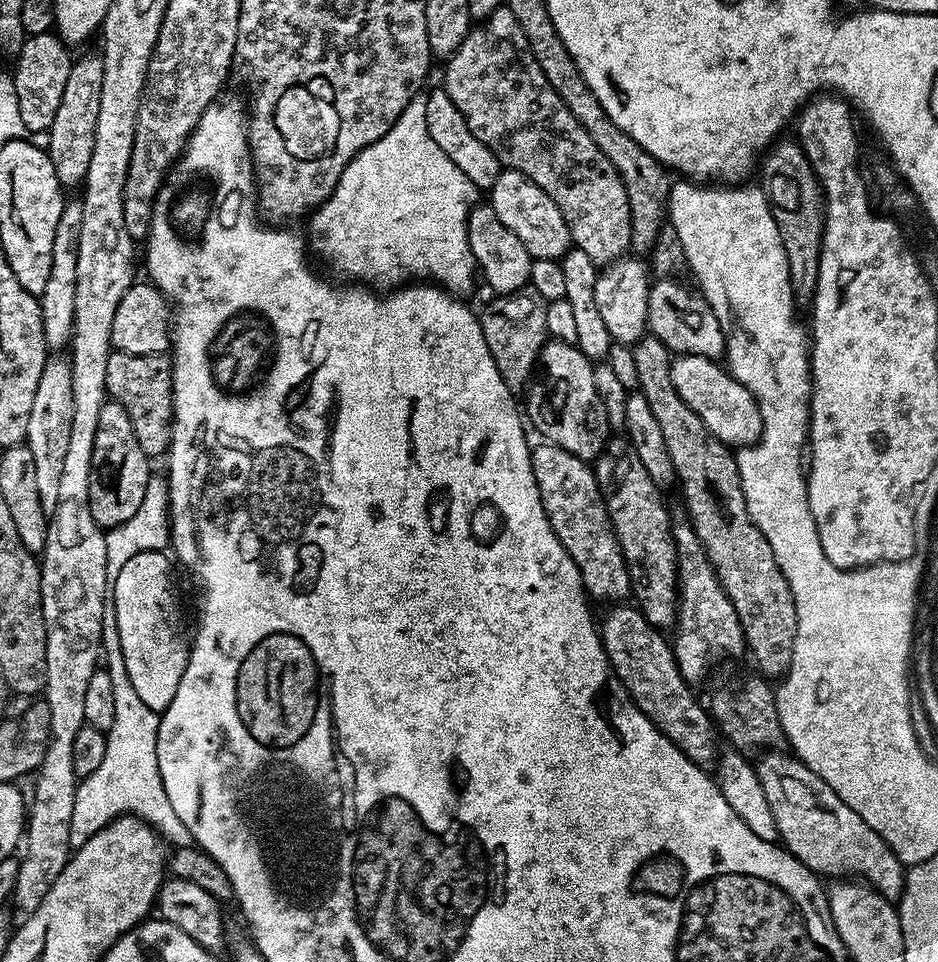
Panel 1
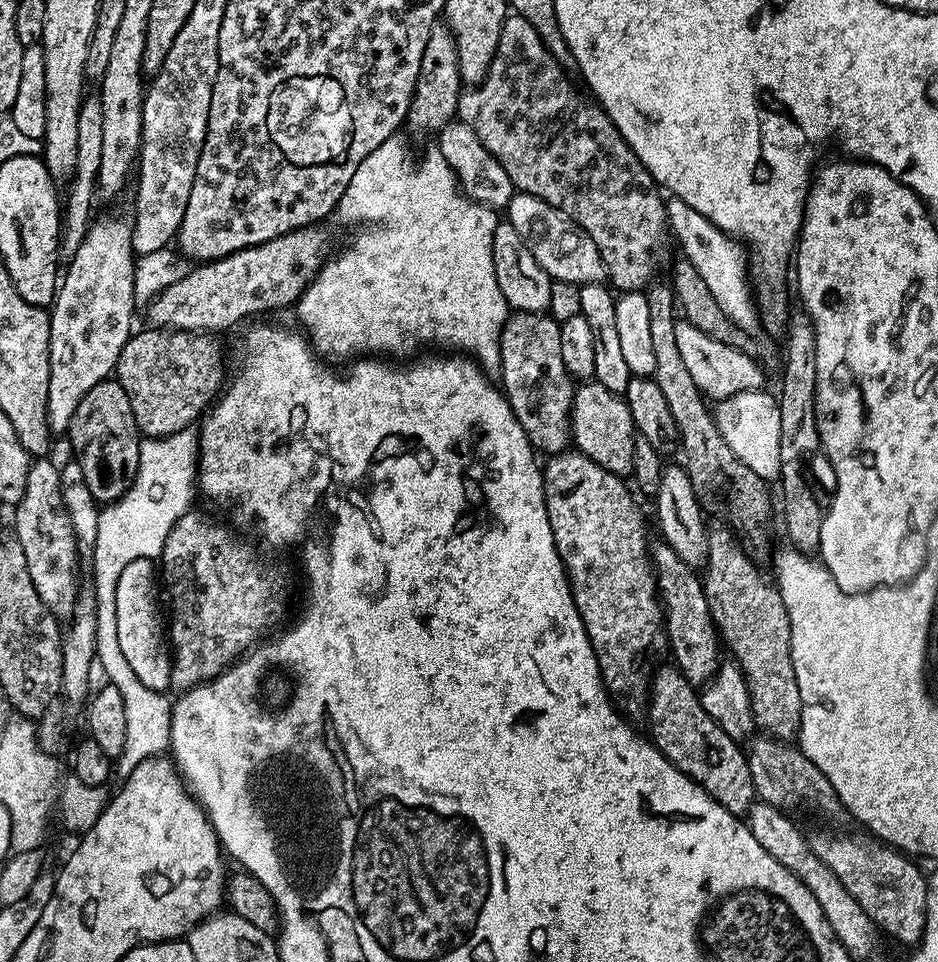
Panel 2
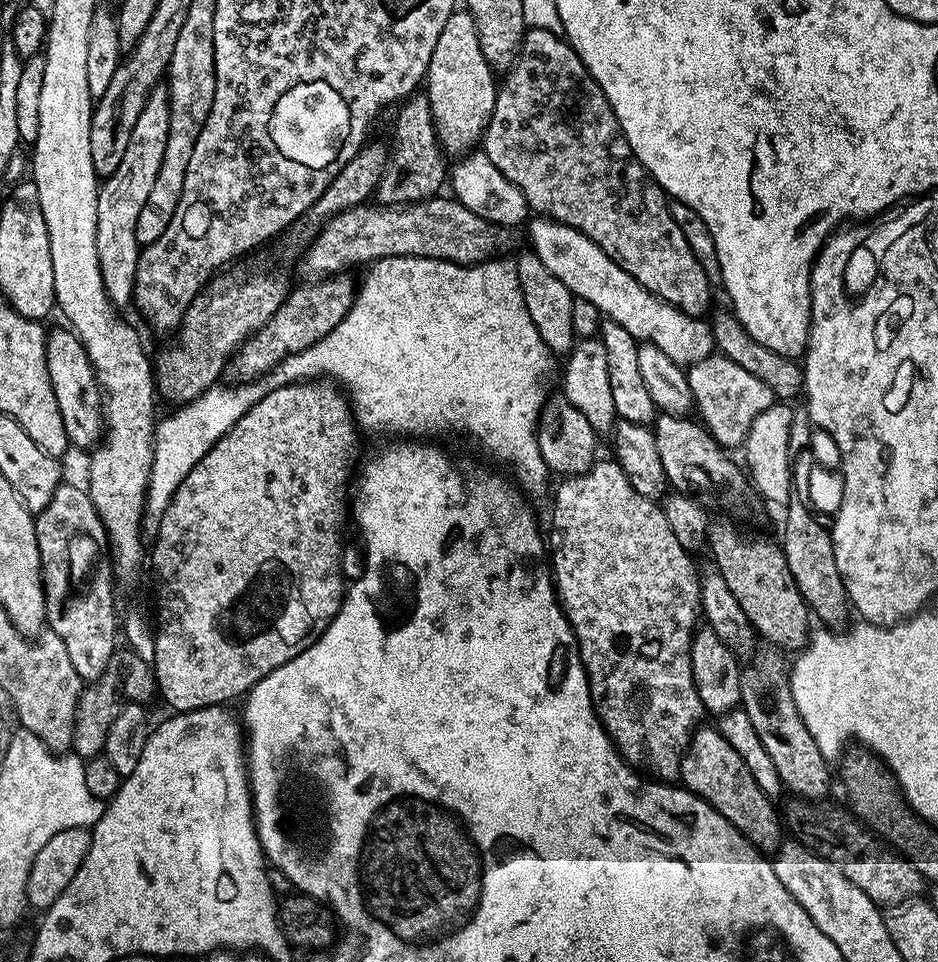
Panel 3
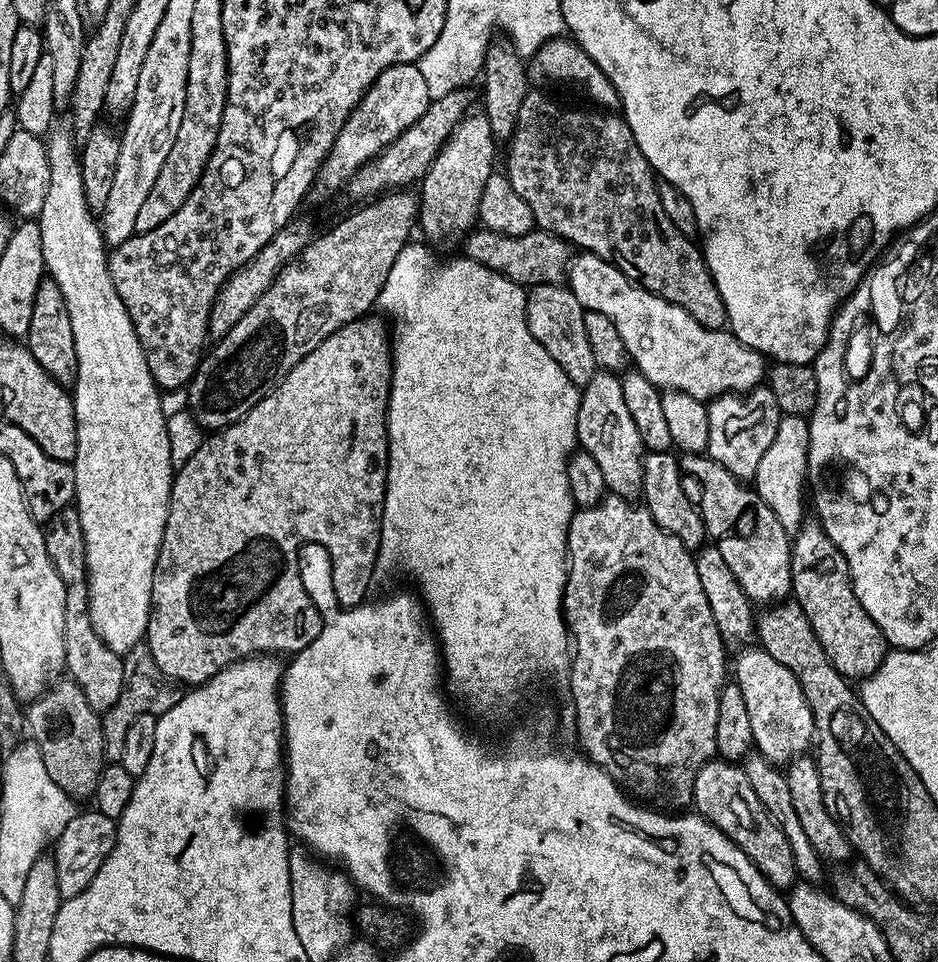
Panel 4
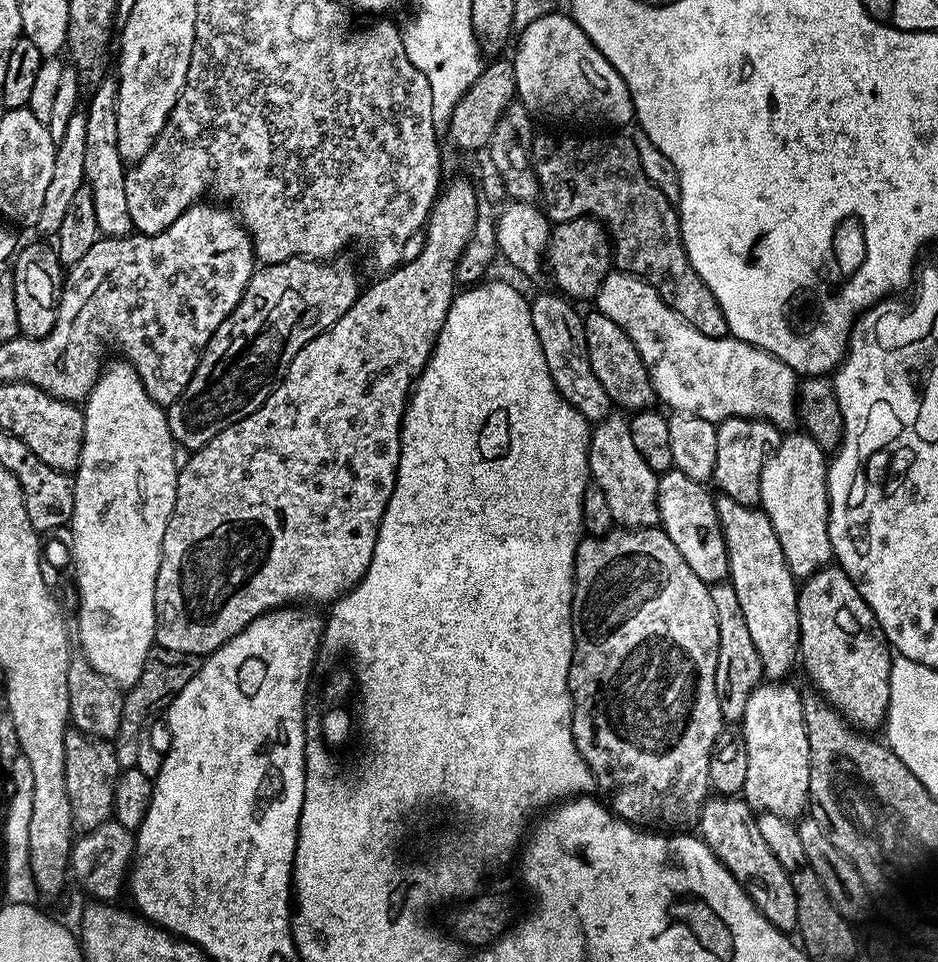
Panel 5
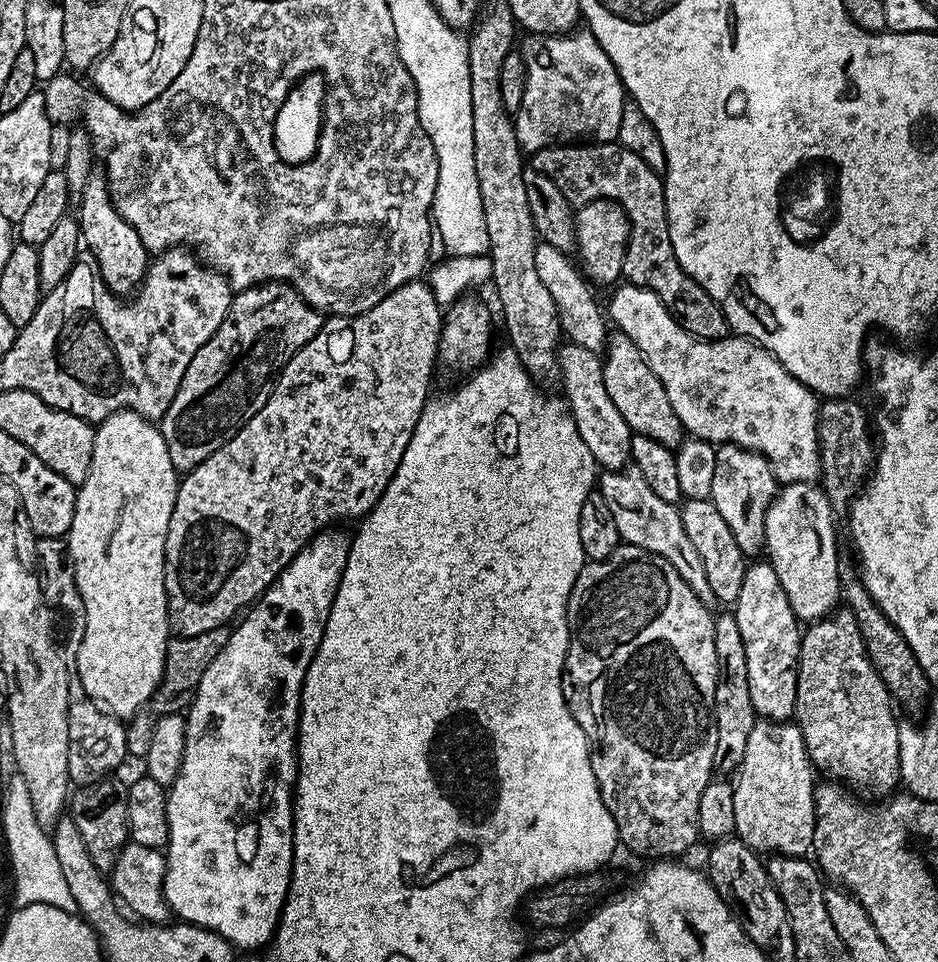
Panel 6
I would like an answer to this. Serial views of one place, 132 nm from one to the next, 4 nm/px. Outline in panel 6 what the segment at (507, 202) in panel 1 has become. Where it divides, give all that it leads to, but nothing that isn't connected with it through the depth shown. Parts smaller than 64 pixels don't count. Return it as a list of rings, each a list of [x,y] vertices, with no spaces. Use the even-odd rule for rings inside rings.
[[[627,282],[621,283],[615,291],[616,290],[617,292],[612,296],[612,301],[606,304],[607,319],[611,321],[619,331],[626,333],[638,346],[638,350],[642,350],[642,354],[648,359],[648,364],[654,370],[654,374],[658,374],[662,386],[666,386],[666,394],[674,406],[674,414],[678,414],[678,418],[682,422],[682,426],[686,429],[689,437],[704,437],[707,438],[710,443],[717,446],[721,444],[737,444],[743,448],[749,448],[751,452],[757,452],[759,456],[764,456],[768,459],[768,465],[772,467],[772,473],[775,474],[777,481],[779,481],[781,485],[811,484],[820,480],[820,443],[818,442],[818,430],[816,429],[816,416],[820,413],[820,404],[818,403],[817,393],[812,392],[802,382],[798,382],[798,378],[791,376],[790,373],[776,361],[772,353],[767,352],[765,348],[761,348],[760,345],[754,343],[752,340],[735,334],[729,335],[723,340],[698,340],[695,336],[690,335],[689,332],[685,332],[683,326],[670,315],[666,305],[650,290]]]

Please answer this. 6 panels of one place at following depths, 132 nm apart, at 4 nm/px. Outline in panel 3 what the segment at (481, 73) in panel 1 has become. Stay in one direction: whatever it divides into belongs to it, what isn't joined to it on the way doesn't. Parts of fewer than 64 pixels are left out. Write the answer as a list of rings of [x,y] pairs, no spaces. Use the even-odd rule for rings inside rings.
[[[541,28],[525,31],[516,61],[499,85],[494,114],[490,114],[490,122],[484,127],[482,150],[522,190],[529,209],[537,217],[556,220],[586,234],[590,242],[598,245],[650,294],[681,308],[687,316],[705,315],[713,285],[698,258],[694,258],[686,234],[674,222],[668,209],[669,197],[632,153],[610,102],[563,35]]]

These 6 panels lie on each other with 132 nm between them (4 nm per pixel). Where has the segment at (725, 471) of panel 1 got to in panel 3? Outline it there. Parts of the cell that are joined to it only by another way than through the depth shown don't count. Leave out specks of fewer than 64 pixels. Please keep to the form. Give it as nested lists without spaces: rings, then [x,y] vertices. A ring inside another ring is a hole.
[[[768,650],[772,652],[760,652],[752,660],[752,668],[745,667],[740,674],[740,703],[746,714],[750,714],[750,722],[754,722],[754,730],[758,733],[758,738],[762,738],[762,746],[766,746],[766,754],[770,754],[770,759],[774,761],[774,770],[778,770],[778,778],[783,782],[785,789],[796,798],[824,798],[831,786],[832,780],[834,784],[834,776],[828,773],[829,765],[822,758],[822,750],[818,750],[818,742],[814,742],[814,738],[810,738],[810,730],[806,730],[806,722],[802,722],[802,714],[798,714],[798,706],[794,706],[792,701],[792,685],[790,683],[789,673],[786,671],[786,660],[784,660],[779,651]]]

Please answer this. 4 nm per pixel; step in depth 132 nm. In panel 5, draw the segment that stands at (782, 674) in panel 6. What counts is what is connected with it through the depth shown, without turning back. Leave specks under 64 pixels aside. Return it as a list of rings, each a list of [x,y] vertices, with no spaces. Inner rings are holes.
[[[723,494],[715,497],[718,522],[726,538],[728,575],[742,605],[750,638],[762,658],[764,675],[769,681],[780,682],[792,667],[797,667],[800,655],[800,623],[798,622],[797,577],[786,566],[778,534],[770,526],[770,518],[763,508],[742,502]]]

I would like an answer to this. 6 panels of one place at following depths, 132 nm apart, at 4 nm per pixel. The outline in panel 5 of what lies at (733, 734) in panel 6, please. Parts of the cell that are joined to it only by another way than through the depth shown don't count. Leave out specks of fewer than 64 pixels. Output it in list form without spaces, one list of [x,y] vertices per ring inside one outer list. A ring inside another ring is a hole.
[[[731,582],[711,585],[712,601],[718,618],[718,670],[716,671],[716,689],[718,706],[725,722],[743,721],[746,714],[746,702],[750,694],[765,679],[762,658],[758,658],[758,649],[750,638],[750,629],[746,626],[746,617],[742,614],[742,605],[738,603],[738,594],[734,594]]]

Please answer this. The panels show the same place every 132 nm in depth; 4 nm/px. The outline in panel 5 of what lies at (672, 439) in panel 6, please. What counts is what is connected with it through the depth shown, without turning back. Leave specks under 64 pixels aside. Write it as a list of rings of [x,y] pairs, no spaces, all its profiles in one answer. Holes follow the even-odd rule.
[[[595,310],[589,312],[589,316],[583,317],[588,361],[594,374],[598,374],[598,382],[602,382],[613,405],[617,409],[628,408],[629,413],[642,412],[646,408],[653,407],[657,399],[656,390],[652,387],[648,367],[642,362],[634,342],[624,333],[622,326],[614,322],[614,318],[606,318],[606,314]]]

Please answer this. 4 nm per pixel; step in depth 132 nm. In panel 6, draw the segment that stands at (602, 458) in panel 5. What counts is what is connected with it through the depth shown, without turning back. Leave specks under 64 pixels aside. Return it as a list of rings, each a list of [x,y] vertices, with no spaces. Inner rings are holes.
[[[625,466],[619,470],[608,470],[599,477],[598,490],[602,498],[610,505],[610,511],[614,522],[618,525],[618,534],[621,541],[633,544],[653,552],[655,556],[666,558],[678,574],[682,574],[682,582],[698,594],[703,604],[709,606],[717,603],[714,598],[714,590],[706,582],[706,566],[702,566],[702,558],[698,558],[698,550],[694,550],[694,542],[684,529],[684,517],[681,509],[670,502],[662,502],[654,490],[650,490],[646,478],[634,466]]]

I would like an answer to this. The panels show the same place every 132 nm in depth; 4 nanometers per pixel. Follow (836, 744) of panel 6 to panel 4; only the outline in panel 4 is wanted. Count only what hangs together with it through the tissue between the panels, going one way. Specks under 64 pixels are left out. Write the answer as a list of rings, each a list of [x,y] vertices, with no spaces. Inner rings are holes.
[[[805,519],[800,531],[795,533],[792,570],[792,596],[806,614],[814,634],[818,634],[826,658],[830,658],[836,671],[849,681],[863,682],[873,676],[884,663],[886,641],[870,614],[862,610],[862,602],[858,602],[854,594],[846,558],[842,558],[842,550],[834,546],[819,519]]]

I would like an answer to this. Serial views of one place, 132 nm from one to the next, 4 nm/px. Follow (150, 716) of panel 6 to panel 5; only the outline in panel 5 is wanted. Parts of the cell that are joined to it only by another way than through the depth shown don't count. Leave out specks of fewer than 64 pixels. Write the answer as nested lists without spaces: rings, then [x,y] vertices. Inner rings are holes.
[[[153,647],[152,655],[144,663],[142,674],[134,687],[124,692],[124,705],[122,706],[122,722],[118,726],[114,737],[114,747],[116,757],[121,769],[134,768],[138,762],[138,744],[140,733],[145,731],[148,716],[152,716],[156,711],[163,709],[171,701],[172,697],[177,696],[198,674],[202,660],[199,656],[183,656],[177,652],[167,652],[165,648]]]

